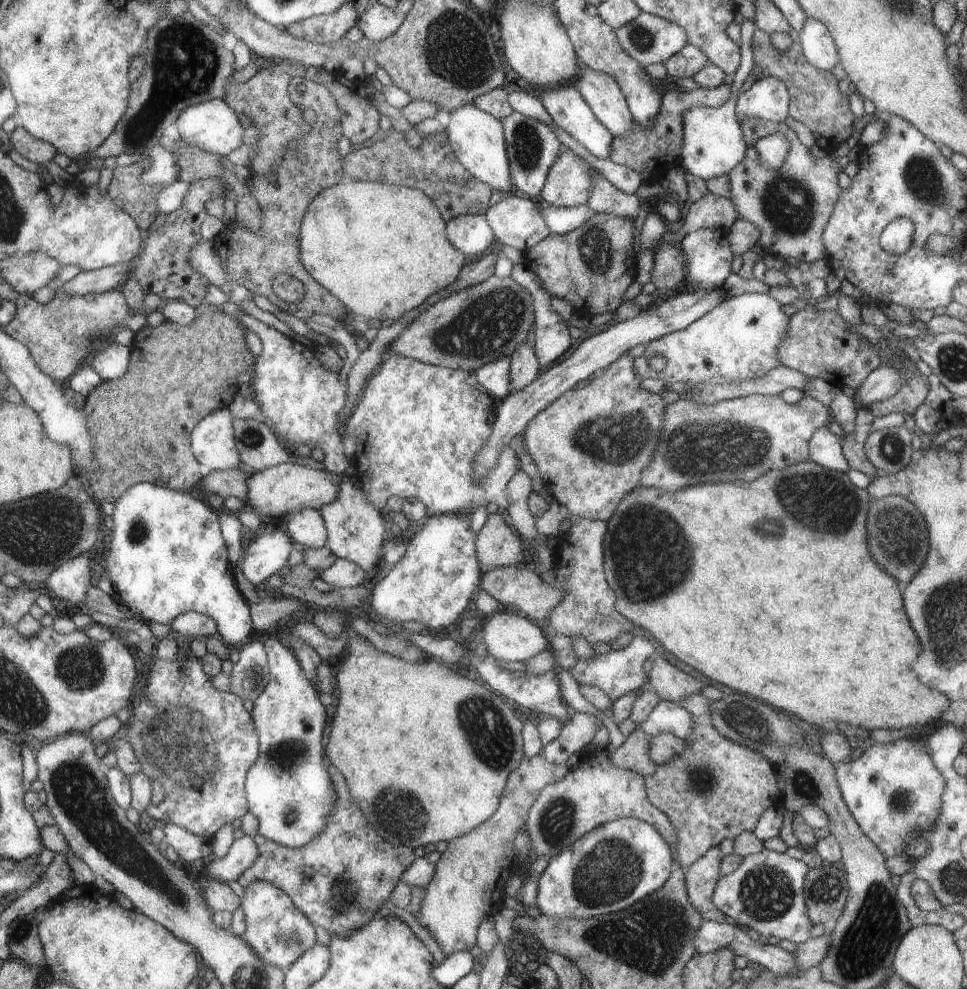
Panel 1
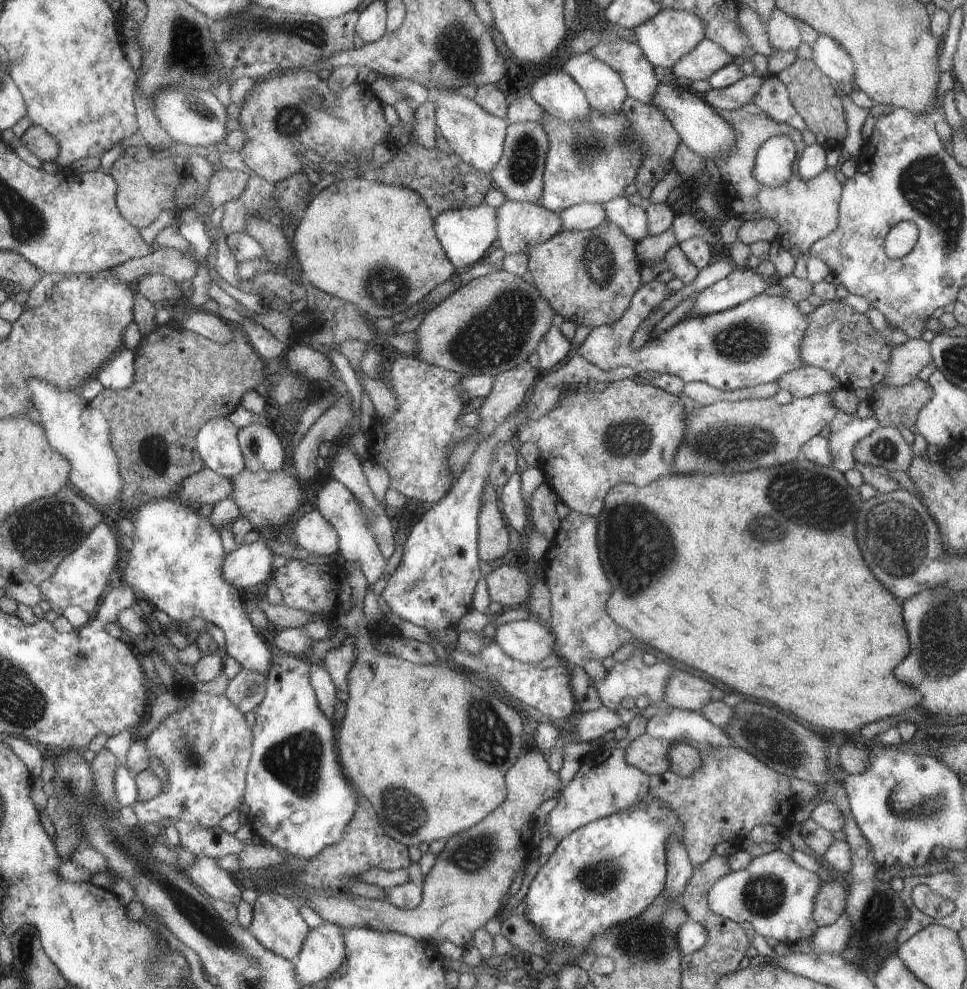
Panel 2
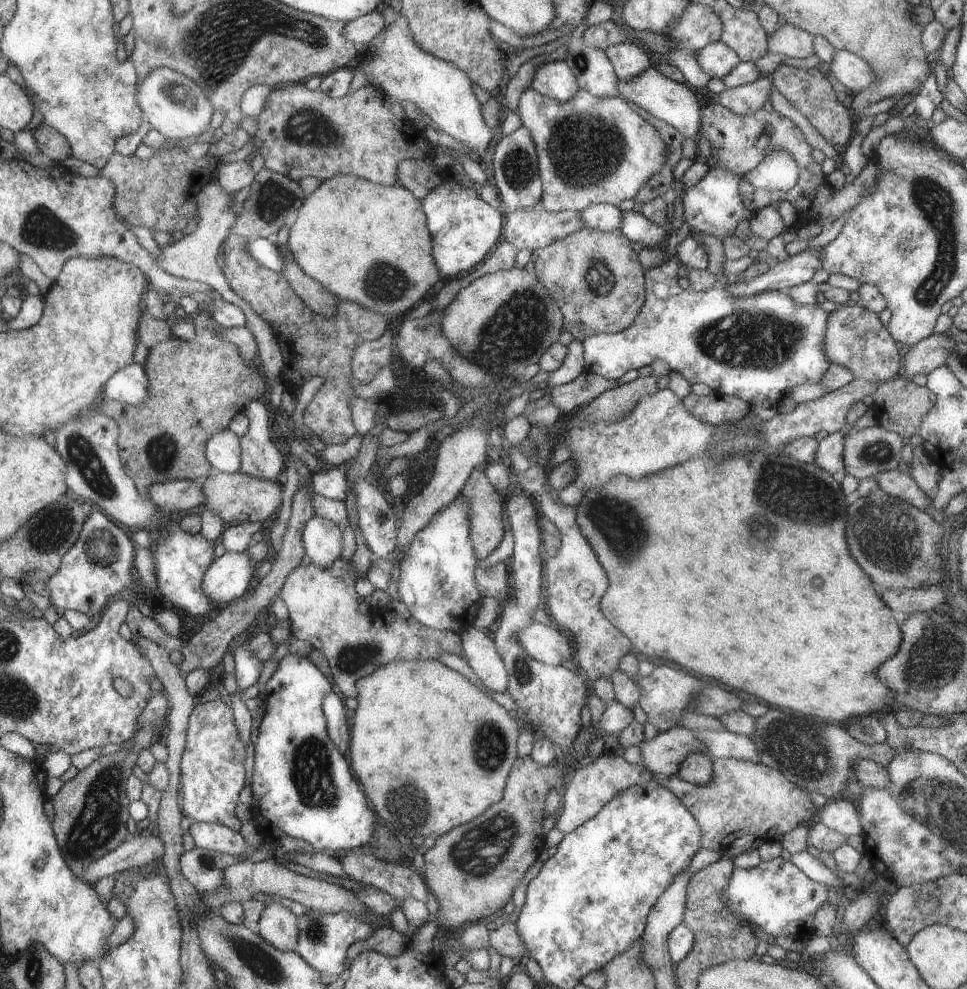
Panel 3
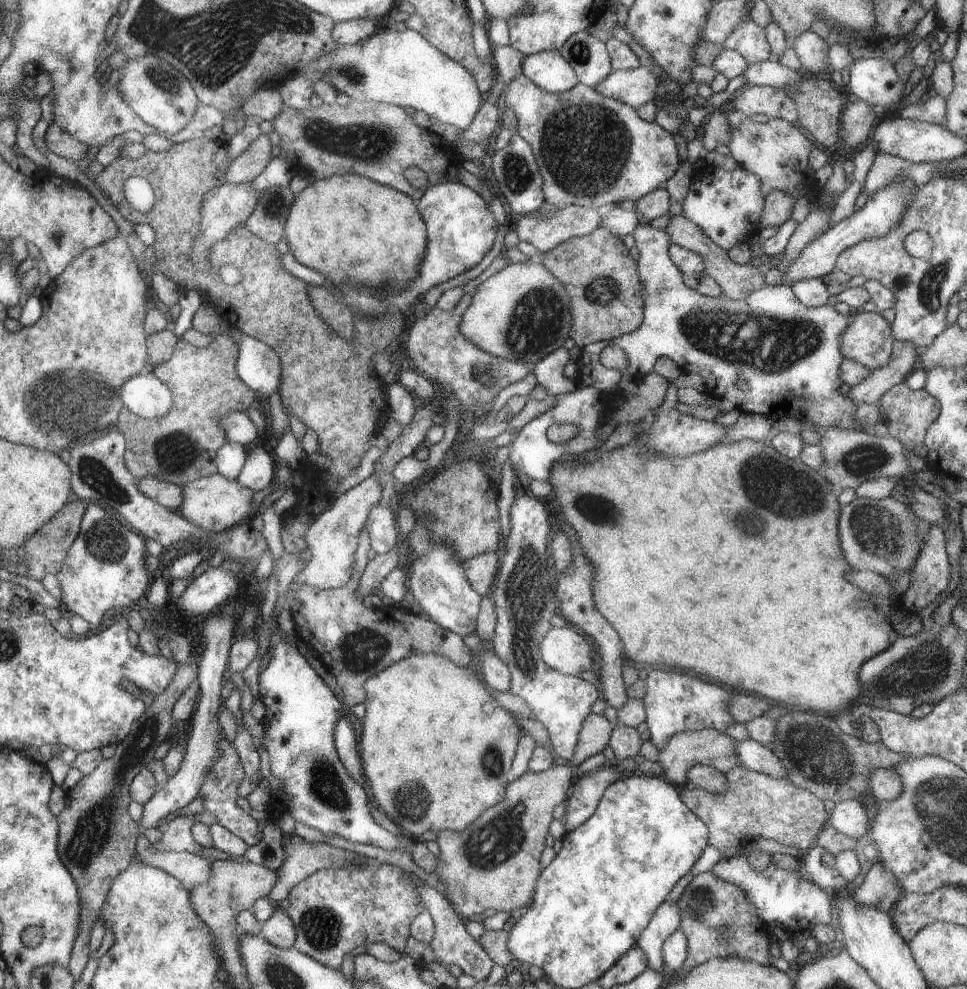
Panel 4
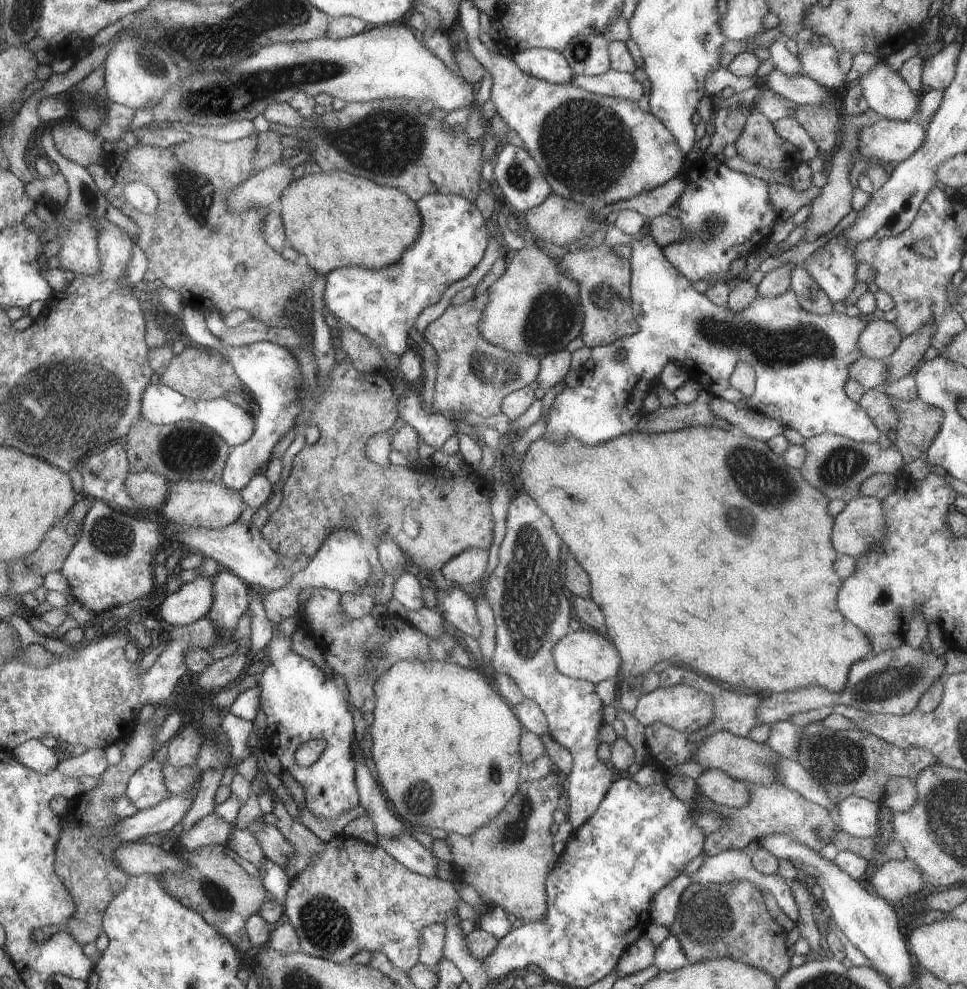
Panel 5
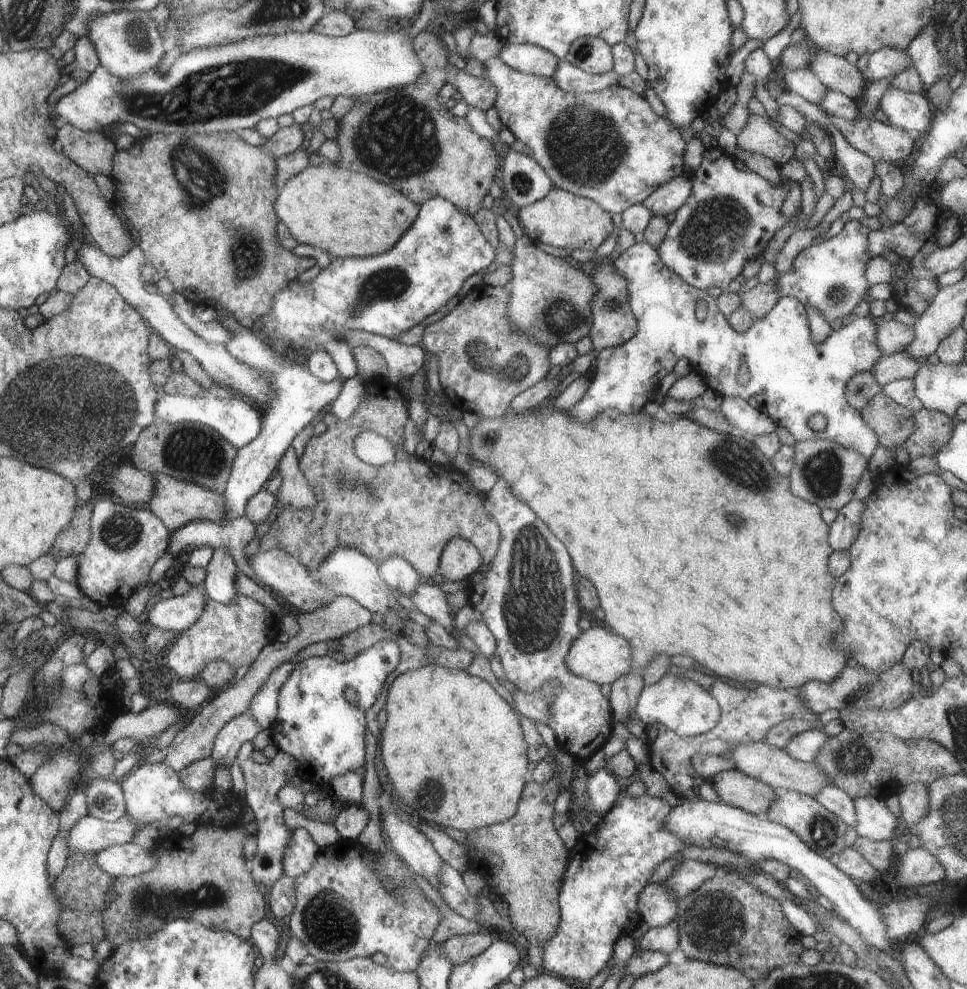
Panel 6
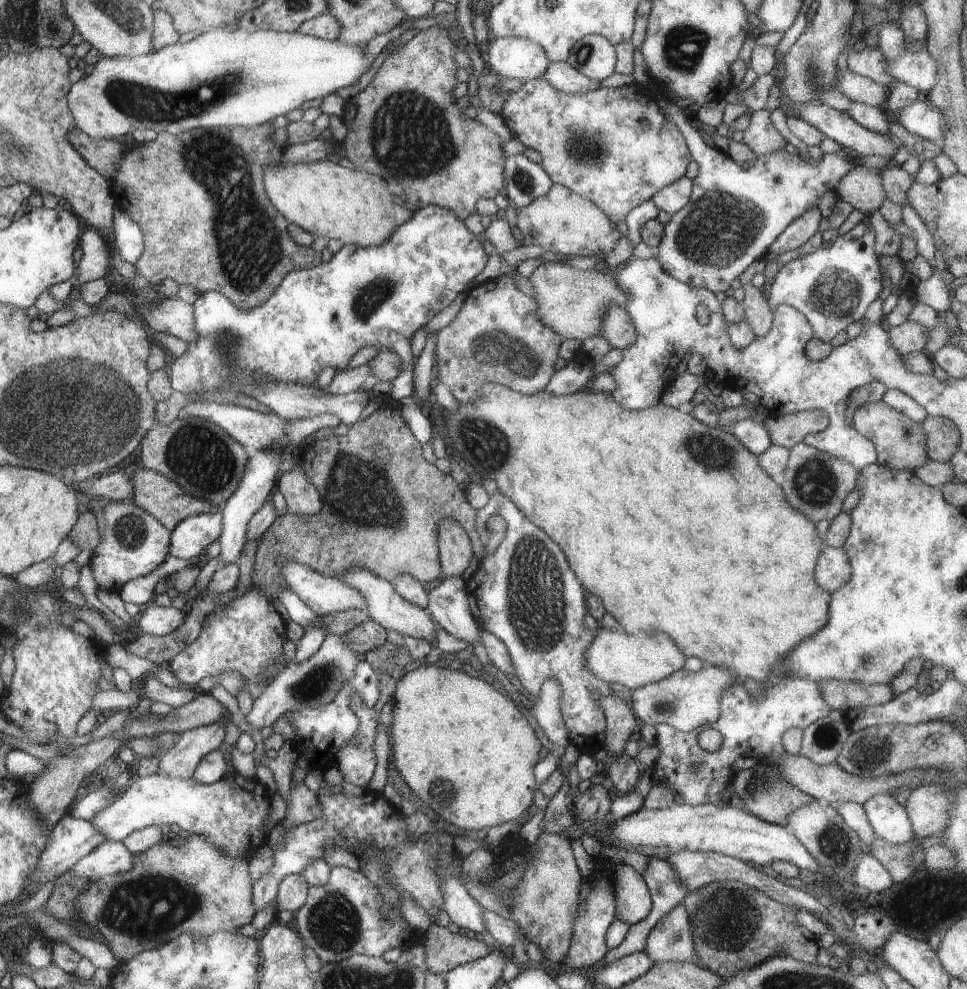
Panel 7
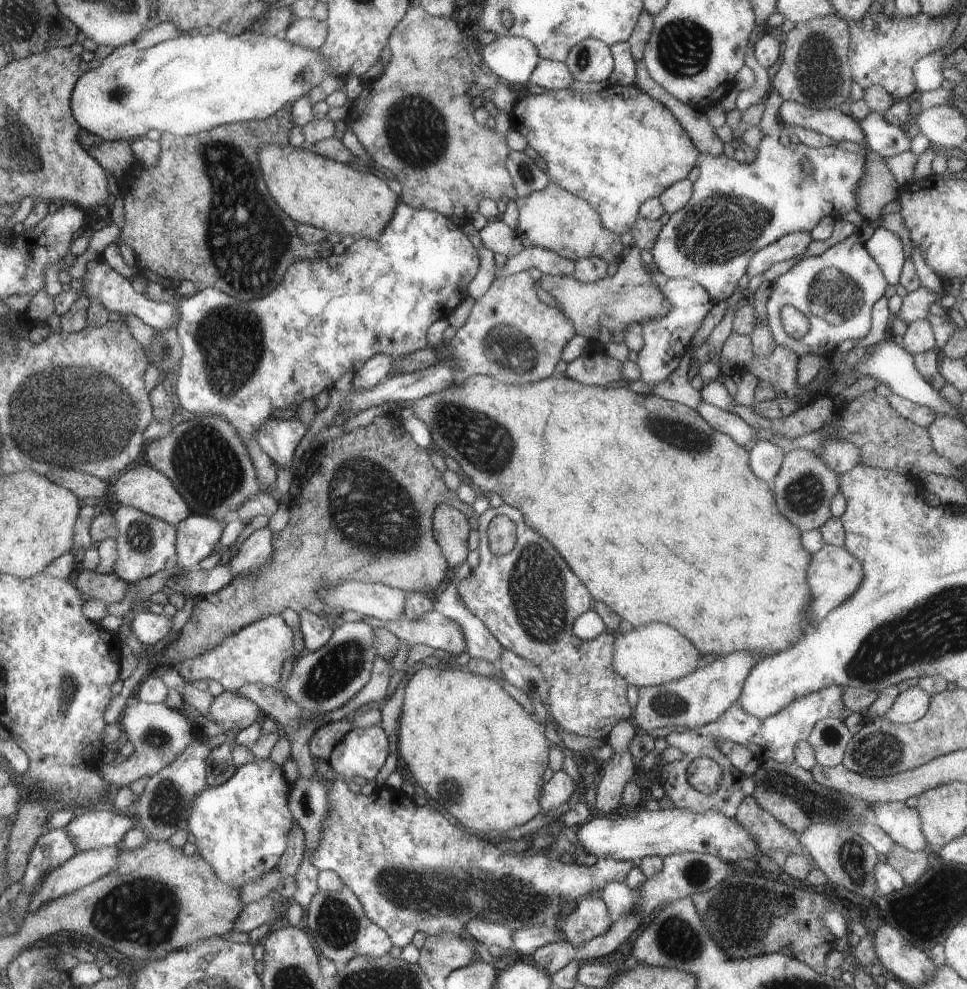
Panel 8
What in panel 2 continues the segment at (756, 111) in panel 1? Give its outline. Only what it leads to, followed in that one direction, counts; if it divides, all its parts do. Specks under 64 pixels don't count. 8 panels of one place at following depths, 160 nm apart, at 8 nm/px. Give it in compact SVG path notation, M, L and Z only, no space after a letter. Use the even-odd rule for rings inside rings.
M776 74L765 76L764 84L753 98L756 106L778 122L789 124L799 131L809 131L809 126L791 102L786 85Z

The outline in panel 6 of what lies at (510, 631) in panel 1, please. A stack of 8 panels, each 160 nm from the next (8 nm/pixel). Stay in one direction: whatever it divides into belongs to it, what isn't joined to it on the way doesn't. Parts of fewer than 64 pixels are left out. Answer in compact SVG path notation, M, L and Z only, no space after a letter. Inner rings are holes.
M594 626L594 628L585 629L580 637L572 642L571 650L568 650L567 665L568 670L580 678L599 685L613 684L632 669L632 647L622 636L612 634L606 628Z

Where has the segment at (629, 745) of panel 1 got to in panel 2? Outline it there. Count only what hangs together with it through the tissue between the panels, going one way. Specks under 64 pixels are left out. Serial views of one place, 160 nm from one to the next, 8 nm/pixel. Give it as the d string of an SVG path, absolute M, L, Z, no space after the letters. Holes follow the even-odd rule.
M648 733L635 738L625 749L625 758L632 766L645 773L661 775L671 768L669 753L673 744L669 740L652 738Z

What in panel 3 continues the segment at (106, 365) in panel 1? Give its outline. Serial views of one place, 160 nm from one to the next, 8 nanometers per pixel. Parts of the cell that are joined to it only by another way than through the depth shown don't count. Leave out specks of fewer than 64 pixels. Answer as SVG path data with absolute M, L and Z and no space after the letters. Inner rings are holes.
M132 363L120 369L107 382L108 400L118 400L124 406L140 406L149 398L149 378L145 368Z

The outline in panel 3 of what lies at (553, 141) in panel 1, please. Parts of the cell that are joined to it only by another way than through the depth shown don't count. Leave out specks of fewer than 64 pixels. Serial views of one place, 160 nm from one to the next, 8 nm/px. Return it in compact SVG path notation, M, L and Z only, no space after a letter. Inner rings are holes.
M521 126L515 133L501 138L494 150L492 168L496 179L496 190L503 208L513 211L539 207L543 186L538 170L535 144L528 129ZM446 179L432 189L422 200L424 214L427 214L428 226L434 235L434 255L439 266L441 278L452 280L452 276L469 270L484 260L492 246L502 236L504 218L498 208L492 210L474 188L464 186L456 179Z

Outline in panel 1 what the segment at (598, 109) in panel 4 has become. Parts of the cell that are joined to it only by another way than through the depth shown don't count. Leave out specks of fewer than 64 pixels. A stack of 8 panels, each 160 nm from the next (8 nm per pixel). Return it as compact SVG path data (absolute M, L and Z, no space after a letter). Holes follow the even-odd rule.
M565 146L550 167L539 200L555 207L586 205L592 198L591 164Z

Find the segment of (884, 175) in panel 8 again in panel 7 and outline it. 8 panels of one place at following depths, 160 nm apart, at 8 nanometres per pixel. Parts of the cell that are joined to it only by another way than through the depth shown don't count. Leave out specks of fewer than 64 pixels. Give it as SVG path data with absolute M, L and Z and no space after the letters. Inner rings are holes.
M858 166L846 174L835 189L837 200L850 204L860 210L867 218L879 210L882 202L887 199L882 186L881 170Z

